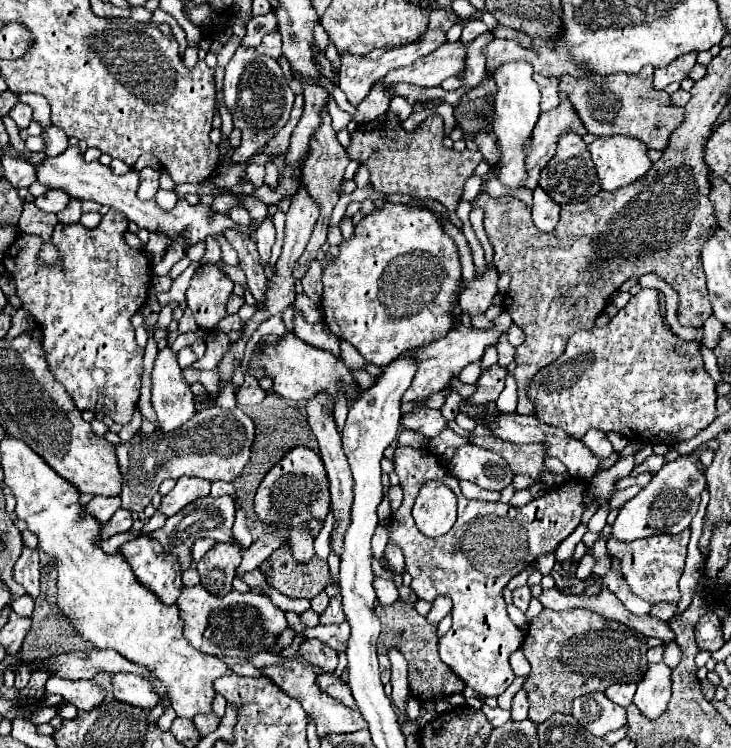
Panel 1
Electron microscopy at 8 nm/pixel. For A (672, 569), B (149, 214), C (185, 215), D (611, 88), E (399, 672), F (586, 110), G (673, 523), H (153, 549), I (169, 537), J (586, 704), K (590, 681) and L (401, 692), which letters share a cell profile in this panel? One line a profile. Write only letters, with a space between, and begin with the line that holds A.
A
B C
D F
E L
G
H
I
J
K

